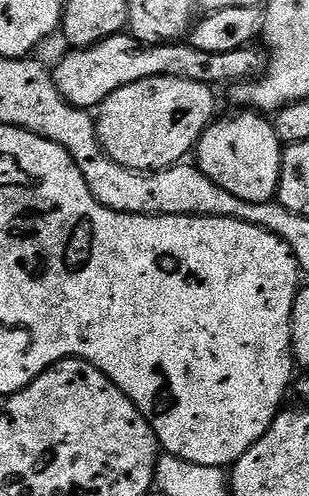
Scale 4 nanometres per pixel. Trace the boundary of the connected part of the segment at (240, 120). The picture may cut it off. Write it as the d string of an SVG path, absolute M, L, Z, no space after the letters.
M239 110L236 113L228 120L219 118L207 125L193 149L194 163L205 174L205 178L209 178L209 182L217 182L221 190L229 190L229 194L236 198L245 198L245 202L272 202L279 194L284 145L280 144L274 123L266 115L254 110Z

